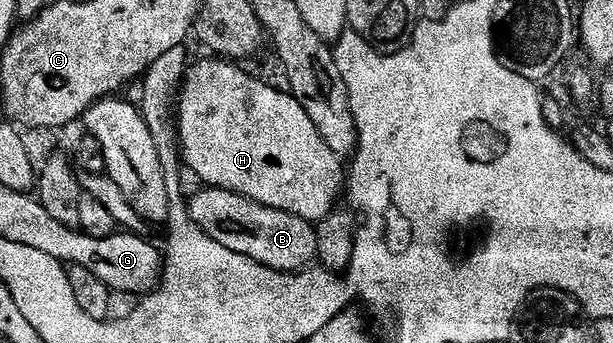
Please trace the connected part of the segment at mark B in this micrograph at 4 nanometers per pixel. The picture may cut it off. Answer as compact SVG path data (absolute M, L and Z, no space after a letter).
M205 186L196 196L187 200L188 216L218 245L242 253L275 271L302 271L317 262L316 228L294 213L270 209L258 201L236 191L223 191L220 187Z

